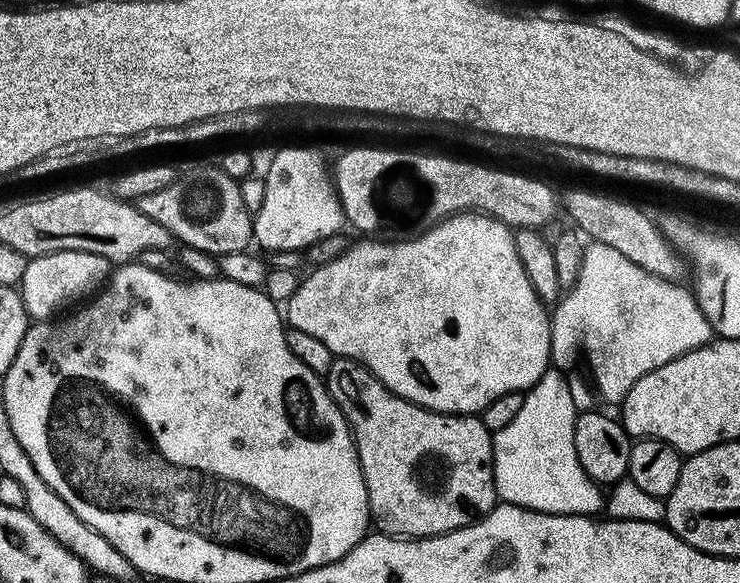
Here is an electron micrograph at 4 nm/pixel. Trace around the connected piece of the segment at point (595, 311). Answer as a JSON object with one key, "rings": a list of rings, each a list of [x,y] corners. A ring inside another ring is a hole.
{"rings":[[[600,252],[600,256],[604,260],[592,268],[600,276],[592,276],[592,284],[588,284],[588,276],[577,276],[577,280],[584,280],[584,284],[575,285],[584,288],[584,324],[576,324],[576,328],[584,328],[582,357],[588,363],[597,394],[606,403],[619,405],[642,374],[702,347],[714,333],[687,287],[679,288],[679,283],[650,274],[630,262],[626,254],[616,256],[616,260],[608,260],[608,252]],[[588,288],[592,288],[592,296],[588,296]],[[588,312],[592,312],[592,324],[588,324]]]}

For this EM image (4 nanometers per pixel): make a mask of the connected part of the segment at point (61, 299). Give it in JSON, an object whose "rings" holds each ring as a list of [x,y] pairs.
{"rings":[[[66,250],[31,257],[26,266],[26,274],[22,274],[18,291],[20,297],[24,299],[29,317],[33,321],[44,322],[55,317],[61,310],[67,309],[69,307],[67,304],[71,300],[83,301],[91,297],[107,281],[109,275],[110,261],[106,257],[86,254],[82,250]]]}

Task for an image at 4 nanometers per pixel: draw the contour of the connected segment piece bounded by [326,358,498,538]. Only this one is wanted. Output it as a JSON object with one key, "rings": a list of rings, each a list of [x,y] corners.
{"rings":[[[347,358],[333,359],[326,377],[328,393],[334,398],[334,402],[342,410],[348,427],[352,429],[352,437],[356,443],[356,453],[360,455],[360,469],[364,472],[366,482],[366,494],[368,495],[368,515],[371,523],[376,524],[381,533],[386,536],[398,536],[401,538],[419,538],[422,536],[441,536],[447,532],[453,532],[459,528],[465,528],[468,524],[474,524],[481,516],[487,514],[498,503],[496,495],[496,483],[494,482],[494,462],[492,461],[492,437],[493,433],[486,430],[486,426],[480,420],[479,415],[457,416],[447,412],[432,412],[429,408],[418,406],[398,394],[394,394],[383,382],[375,376],[364,364],[357,360]]]}

